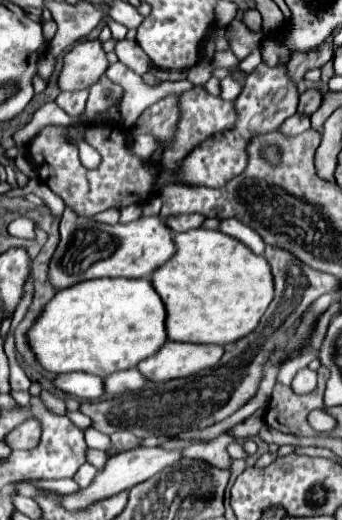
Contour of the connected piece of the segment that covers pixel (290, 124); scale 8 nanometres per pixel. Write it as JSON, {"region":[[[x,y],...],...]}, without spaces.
{"region":[[[296,113],[292,115],[288,121],[284,121],[284,125],[280,127],[280,131],[284,135],[300,135],[310,127],[310,115],[306,113]]]}

